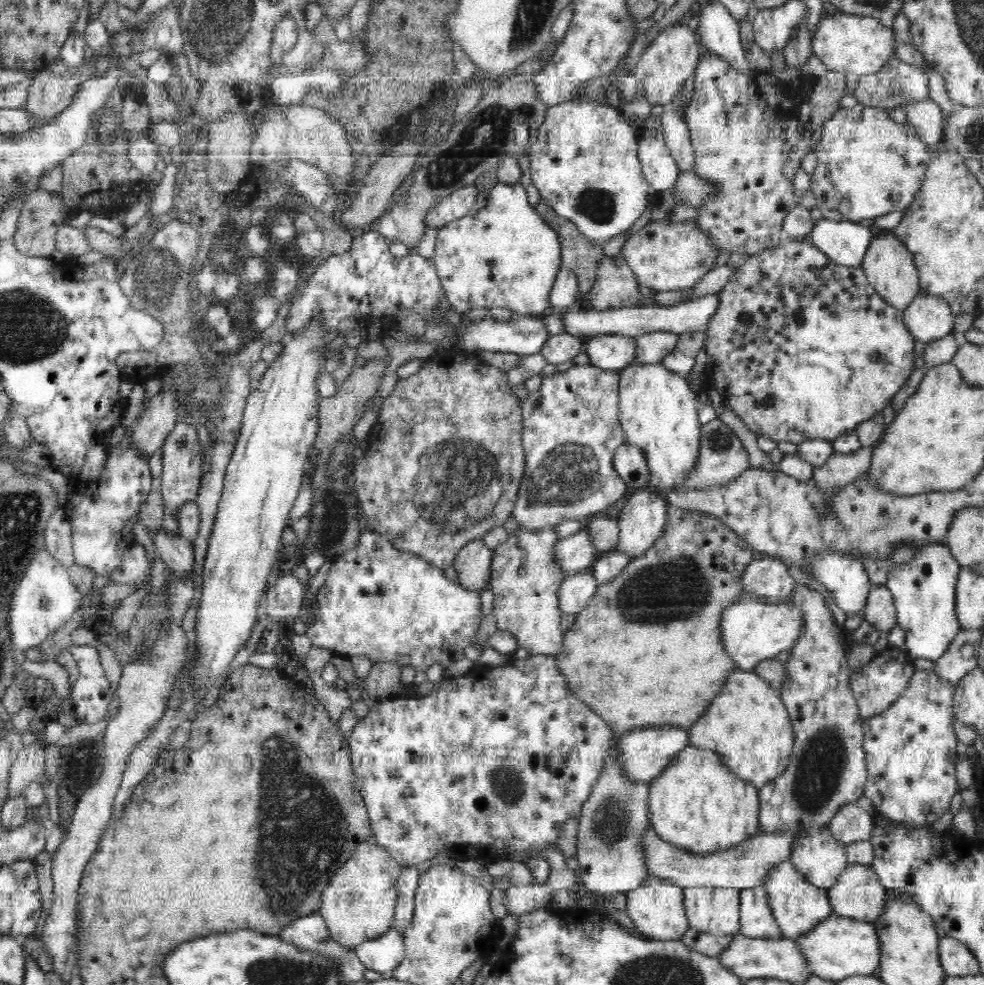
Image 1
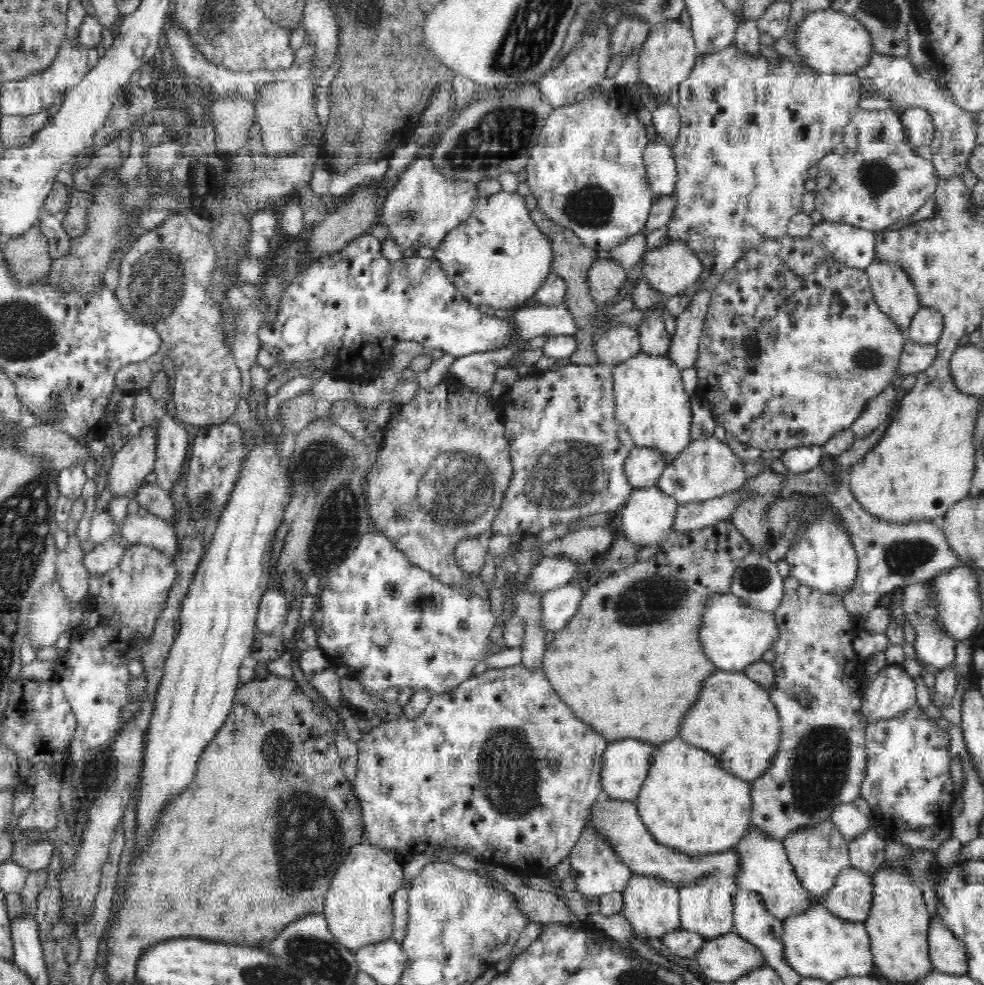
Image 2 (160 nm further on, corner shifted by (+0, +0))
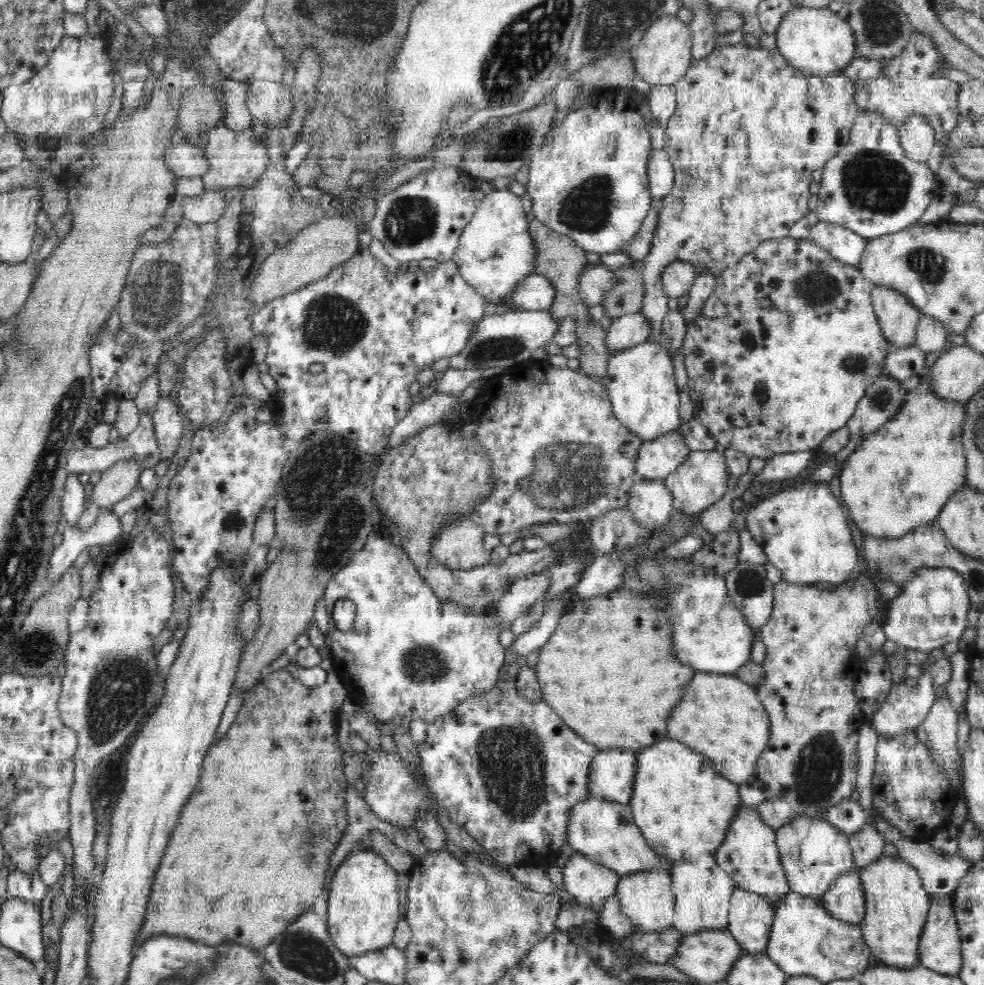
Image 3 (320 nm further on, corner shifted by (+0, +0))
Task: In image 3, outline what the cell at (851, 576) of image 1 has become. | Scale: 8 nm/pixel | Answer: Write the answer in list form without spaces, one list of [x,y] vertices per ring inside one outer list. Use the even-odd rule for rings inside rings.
[[[802,481],[789,489],[784,489],[779,493],[770,494],[764,500],[755,501],[750,505],[750,509],[747,511],[745,517],[745,528],[750,531],[751,537],[762,547],[765,552],[767,561],[776,566],[780,570],[781,580],[792,583],[802,583],[803,585],[812,585],[817,582],[827,582],[827,584],[833,584],[833,586],[839,585],[844,581],[848,581],[852,570],[856,569],[856,562],[858,562],[858,554],[856,553],[856,545],[852,539],[852,532],[850,526],[848,526],[848,520],[846,519],[846,513],[842,511],[840,502],[836,499],[836,496],[830,491],[829,485],[820,481]]]

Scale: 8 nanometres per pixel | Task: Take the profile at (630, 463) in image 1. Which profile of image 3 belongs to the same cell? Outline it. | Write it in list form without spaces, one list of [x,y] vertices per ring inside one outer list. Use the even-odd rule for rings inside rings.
[[[674,430],[652,441],[643,441],[636,456],[636,478],[664,480],[685,460],[690,447],[684,441],[684,435]]]

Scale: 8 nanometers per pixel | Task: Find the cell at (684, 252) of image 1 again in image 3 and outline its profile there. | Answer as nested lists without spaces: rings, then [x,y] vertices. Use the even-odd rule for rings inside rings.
[[[674,259],[661,274],[663,291],[672,298],[684,296],[696,281],[698,271],[691,262]]]

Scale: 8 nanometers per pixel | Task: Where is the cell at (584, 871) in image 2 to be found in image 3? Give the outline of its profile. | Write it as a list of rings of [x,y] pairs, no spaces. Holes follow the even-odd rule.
[[[574,853],[562,868],[563,890],[583,906],[602,906],[618,889],[619,875],[588,855]]]

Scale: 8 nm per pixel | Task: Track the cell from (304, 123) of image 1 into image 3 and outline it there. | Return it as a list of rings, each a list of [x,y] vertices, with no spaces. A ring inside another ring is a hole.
[[[282,81],[249,83],[245,103],[255,122],[280,128],[293,109],[294,85]]]

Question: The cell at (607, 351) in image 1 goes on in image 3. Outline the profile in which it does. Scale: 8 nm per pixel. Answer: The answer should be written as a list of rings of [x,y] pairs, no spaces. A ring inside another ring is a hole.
[[[642,312],[625,314],[615,319],[605,332],[605,350],[610,355],[649,340],[649,322]]]

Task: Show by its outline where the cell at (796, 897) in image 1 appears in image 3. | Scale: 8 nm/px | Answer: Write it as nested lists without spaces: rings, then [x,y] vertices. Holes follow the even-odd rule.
[[[742,804],[742,810],[738,818],[734,818],[723,844],[714,851],[718,866],[731,875],[736,886],[742,890],[760,894],[761,897],[767,897],[773,908],[791,893],[786,871],[780,862],[775,834],[776,831],[764,824],[755,810]]]

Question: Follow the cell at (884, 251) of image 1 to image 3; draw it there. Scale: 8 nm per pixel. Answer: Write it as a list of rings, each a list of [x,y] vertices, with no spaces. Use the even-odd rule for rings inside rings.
[[[874,285],[871,297],[876,318],[891,346],[914,346],[917,322],[922,313],[895,287]]]

